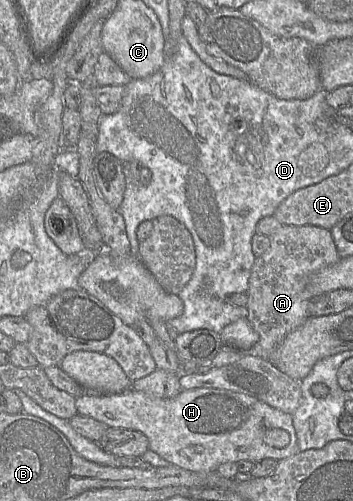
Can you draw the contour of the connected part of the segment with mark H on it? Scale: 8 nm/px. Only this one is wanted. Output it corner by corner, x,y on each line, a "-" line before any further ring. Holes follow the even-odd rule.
130,388
122,393
111,395
85,393
75,401
77,412
81,416
103,422
109,428
130,429
142,433
148,439
150,450
171,465
188,471
215,471
223,463
237,463
243,460
253,463
263,459
280,461
299,452
292,415
243,393
217,388
197,388
181,390
171,399
160,399
-
274,428
283,429
289,434
290,441
286,447
278,449
265,443
265,431

